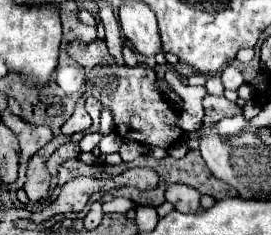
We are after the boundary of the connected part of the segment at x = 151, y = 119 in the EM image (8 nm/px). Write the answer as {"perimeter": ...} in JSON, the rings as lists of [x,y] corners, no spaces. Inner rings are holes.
{"perimeter":[[[74,40],[70,44],[70,56],[80,62],[86,70],[86,96],[94,96],[102,106],[110,108],[116,122],[116,132],[122,140],[136,140],[140,144],[168,148],[184,136],[178,128],[178,112],[168,104],[164,94],[158,92],[156,72],[150,66],[120,66],[114,56],[110,56],[104,40],[94,40],[88,46]],[[132,128],[132,130],[130,130]]]}

